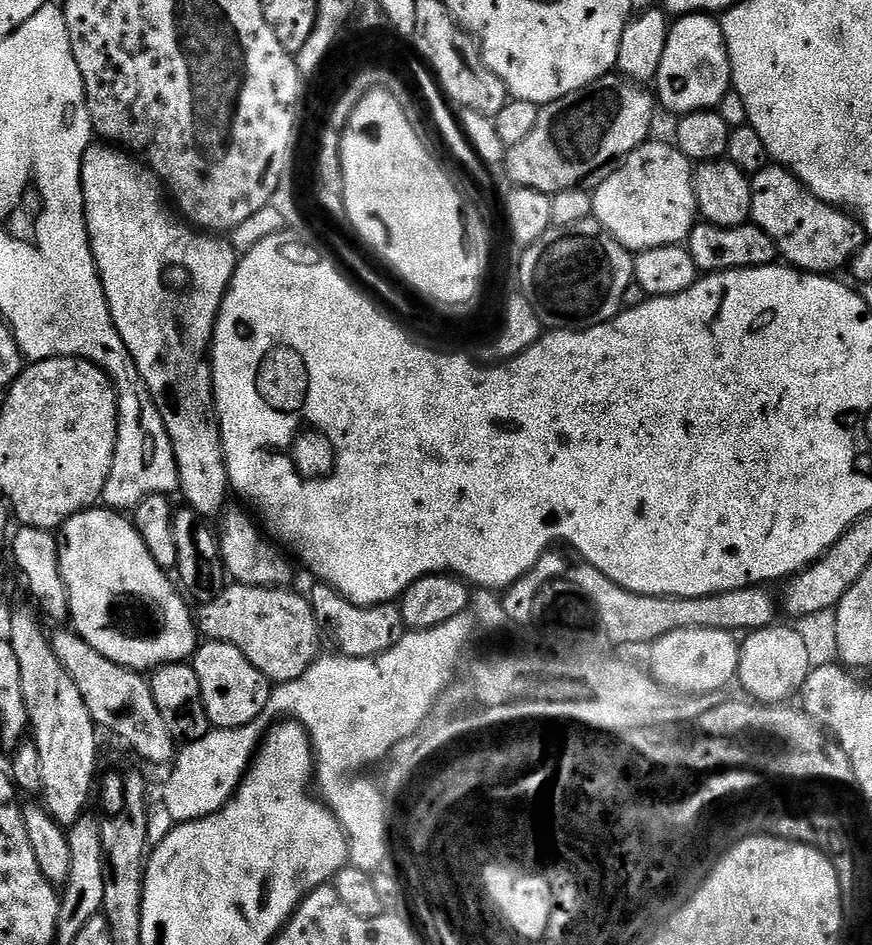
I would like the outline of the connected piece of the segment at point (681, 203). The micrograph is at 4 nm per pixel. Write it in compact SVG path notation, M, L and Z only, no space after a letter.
M657 138L638 146L622 163L612 169L601 184L595 185L592 192L592 216L612 237L629 252L639 254L654 250L658 246L683 245L698 223L696 191L692 185L693 161L687 160L675 143L663 144Z

